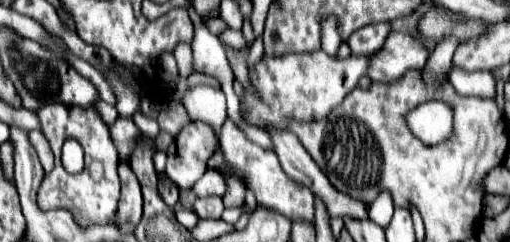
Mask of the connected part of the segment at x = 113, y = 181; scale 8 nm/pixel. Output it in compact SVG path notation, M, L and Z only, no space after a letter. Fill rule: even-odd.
M45 104L35 110L41 132L51 144L55 154L55 168L53 172L45 174L41 188L37 192L37 204L41 210L57 210L65 208L73 214L79 226L89 224L107 224L115 216L117 202L119 202L119 152L113 144L109 124L103 122L95 108L79 108L79 106L65 106L65 104ZM67 138L79 140L85 150L85 168L79 174L69 174L61 166L61 146Z

